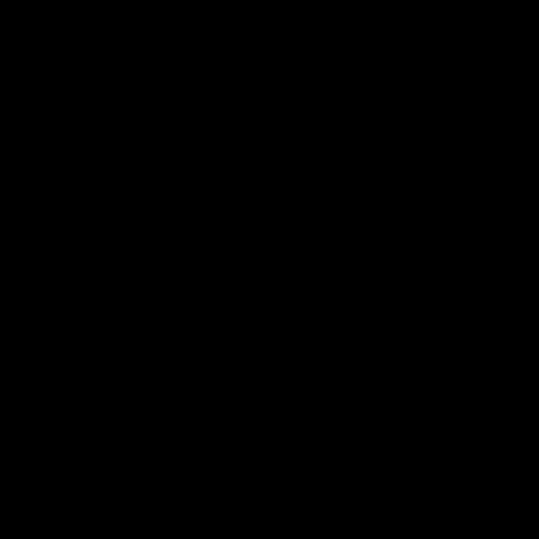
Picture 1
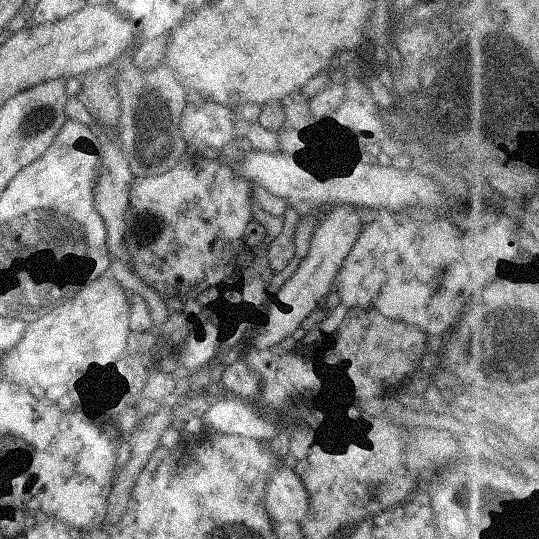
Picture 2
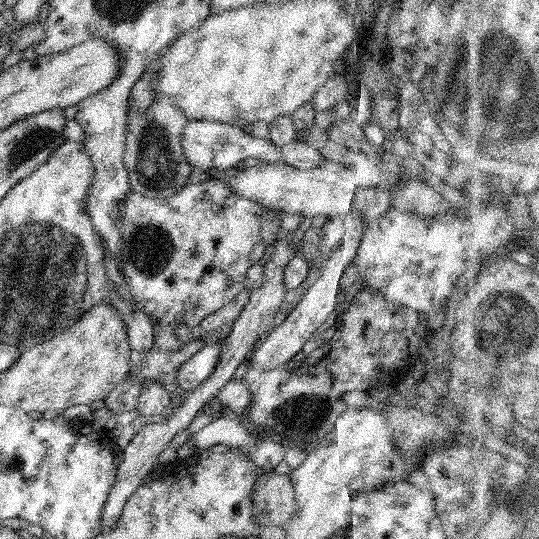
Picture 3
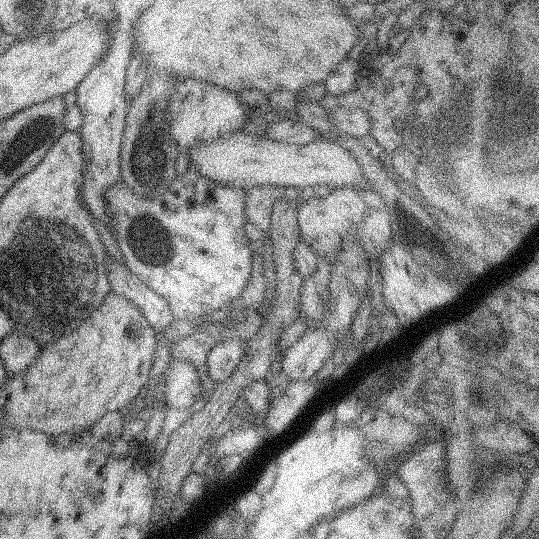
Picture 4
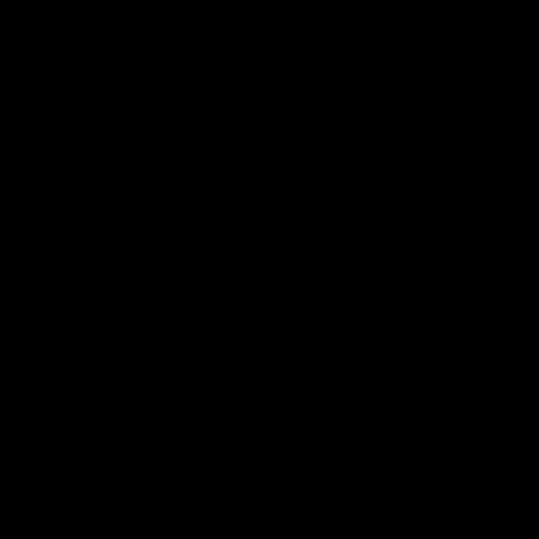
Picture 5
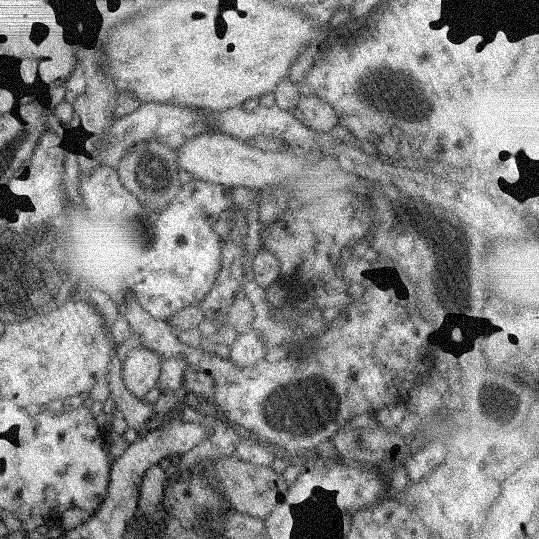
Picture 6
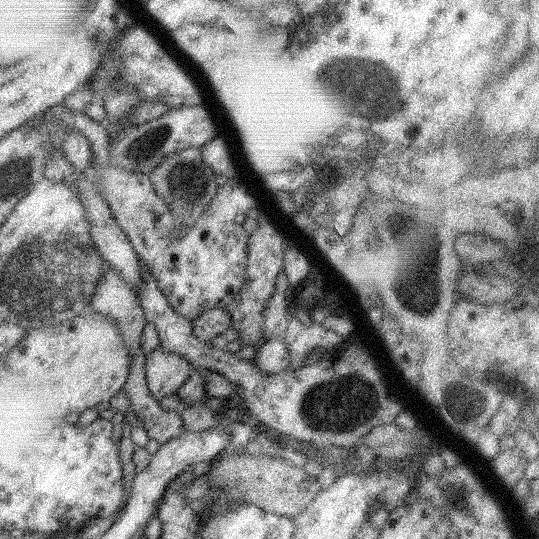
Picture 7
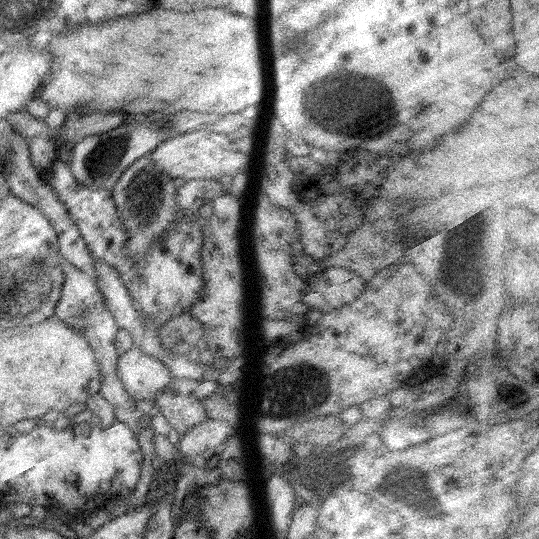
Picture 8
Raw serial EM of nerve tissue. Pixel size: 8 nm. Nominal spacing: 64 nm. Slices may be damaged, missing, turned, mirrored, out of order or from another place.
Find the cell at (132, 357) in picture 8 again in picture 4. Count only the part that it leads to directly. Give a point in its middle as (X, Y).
(183, 389)

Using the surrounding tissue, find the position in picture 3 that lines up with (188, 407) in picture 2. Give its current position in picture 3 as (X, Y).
(189, 422)

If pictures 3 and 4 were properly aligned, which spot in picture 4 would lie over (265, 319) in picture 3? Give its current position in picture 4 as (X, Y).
(295, 310)

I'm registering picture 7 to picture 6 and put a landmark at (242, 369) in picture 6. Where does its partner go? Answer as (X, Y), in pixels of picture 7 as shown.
(275, 370)

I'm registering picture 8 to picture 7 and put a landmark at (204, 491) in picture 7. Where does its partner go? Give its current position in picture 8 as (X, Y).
(221, 476)

